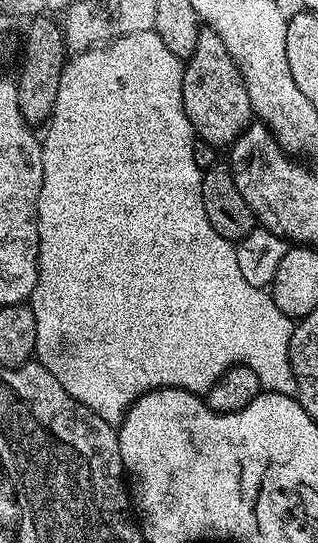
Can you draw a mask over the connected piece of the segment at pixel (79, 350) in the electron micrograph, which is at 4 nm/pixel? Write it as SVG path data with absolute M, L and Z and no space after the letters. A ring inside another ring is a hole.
M154 30L131 33L130 35L124 35L104 45L94 45L87 51L76 52L76 54L66 62L65 68L61 71L59 97L55 97L55 109L47 124L47 130L49 130L49 132L43 135L41 145L41 152L43 153L43 185L39 189L39 205L37 206L39 265L37 266L37 284L31 296L31 306L35 313L35 325L37 326L37 349L35 359L36 362L43 364L43 366L57 378L59 385L63 385L63 389L67 389L67 393L71 393L71 397L75 397L75 401L87 405L87 409L91 409L99 417L103 417L108 423L114 425L120 424L121 419L125 415L125 412L128 411L130 405L132 405L140 395L145 394L146 391L154 391L160 387L178 387L184 391L204 393L208 391L211 385L215 385L215 381L228 367L237 366L233 361L233 355L237 355L237 339L233 339L233 319L229 319L229 323L225 323L225 327L213 327L213 323L201 323L201 327L197 327L197 323L193 323L193 299L261 299L262 288L247 285L247 281L243 278L243 273L239 269L239 261L237 260L236 246L234 246L230 240L219 237L219 233L215 233L215 229L211 229L211 221L207 221L207 213L203 209L203 185L201 184L203 169L199 165L195 165L195 157L191 153L195 138L193 126L187 117L187 113L183 109L183 89L181 88L182 70L182 60L173 55L171 49L167 49L167 45L163 45L163 41Z

